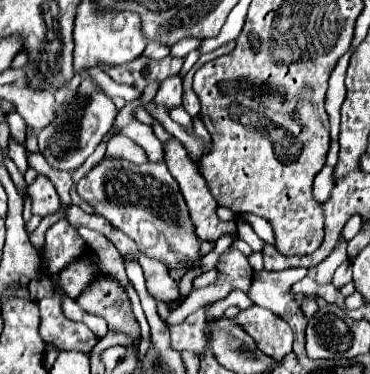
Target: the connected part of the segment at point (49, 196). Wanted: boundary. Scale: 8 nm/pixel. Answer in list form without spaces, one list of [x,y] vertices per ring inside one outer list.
[[[39,175],[33,185],[29,185],[29,195],[33,199],[33,215],[47,217],[47,215],[53,215],[63,209],[63,203],[61,203],[55,187],[43,175]]]

